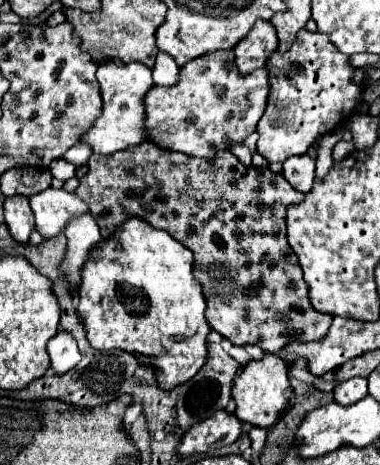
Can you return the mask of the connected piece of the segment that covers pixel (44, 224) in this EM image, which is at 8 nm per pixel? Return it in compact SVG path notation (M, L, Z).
M47 188L33 196L29 196L37 230L43 238L53 238L55 234L63 232L67 220L75 214L87 212L87 204L83 204L75 194L59 188Z

